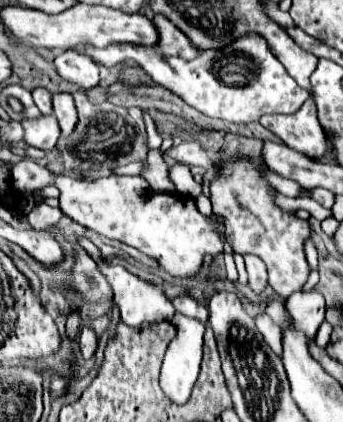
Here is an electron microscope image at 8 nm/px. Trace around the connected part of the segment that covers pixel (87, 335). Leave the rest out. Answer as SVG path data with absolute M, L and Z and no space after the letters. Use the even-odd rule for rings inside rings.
M83 326L81 334L79 334L79 346L81 346L83 360L89 360L95 354L95 350L97 350L97 336L95 336L91 326Z

